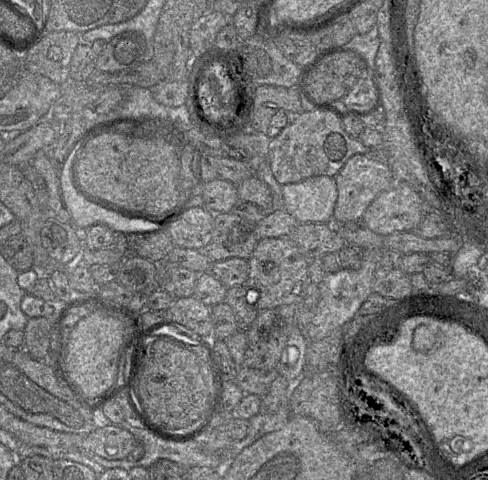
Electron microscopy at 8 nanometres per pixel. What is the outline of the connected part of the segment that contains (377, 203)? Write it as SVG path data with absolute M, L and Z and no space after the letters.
M397 182L381 192L362 219L374 233L387 236L415 230L425 216L425 202L406 182Z

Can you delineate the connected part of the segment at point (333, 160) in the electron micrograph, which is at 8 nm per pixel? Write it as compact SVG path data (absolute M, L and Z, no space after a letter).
M322 109L302 111L289 116L288 124L270 140L268 147L271 171L281 185L297 183L314 176L335 177L356 154L364 154L381 163L387 163L387 151L383 147L367 147L359 139L352 138L335 113Z

